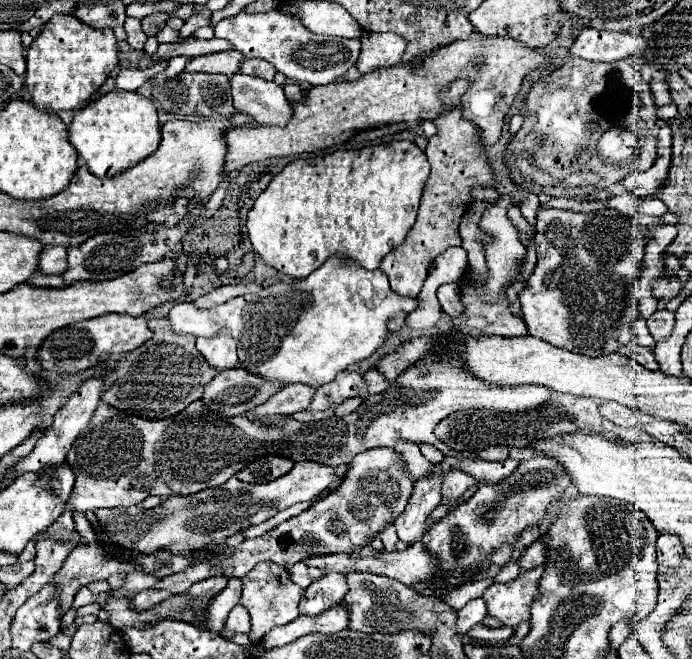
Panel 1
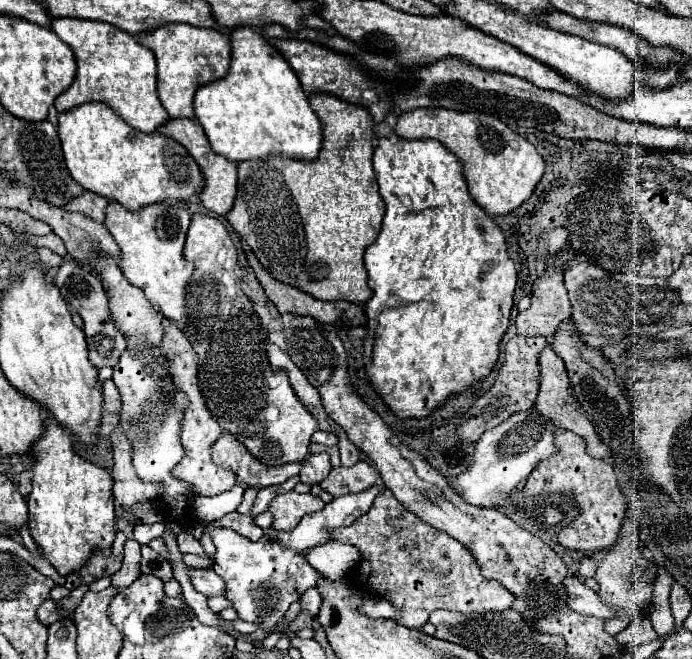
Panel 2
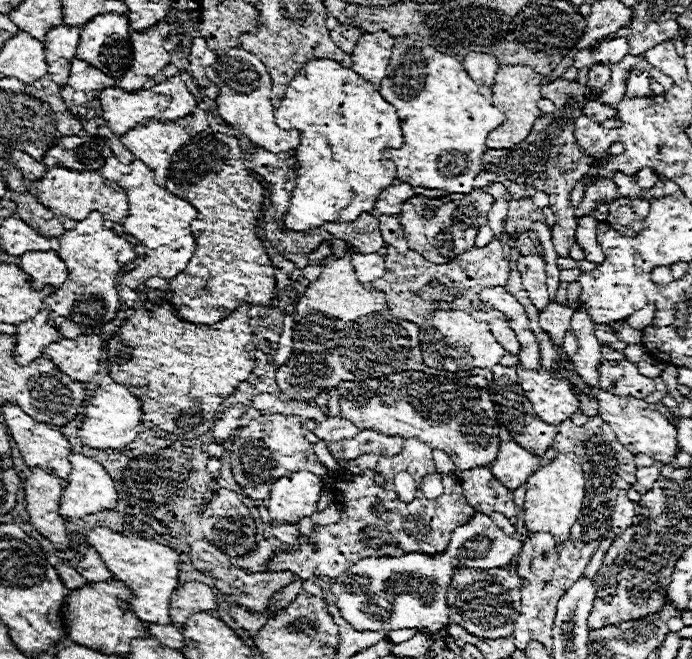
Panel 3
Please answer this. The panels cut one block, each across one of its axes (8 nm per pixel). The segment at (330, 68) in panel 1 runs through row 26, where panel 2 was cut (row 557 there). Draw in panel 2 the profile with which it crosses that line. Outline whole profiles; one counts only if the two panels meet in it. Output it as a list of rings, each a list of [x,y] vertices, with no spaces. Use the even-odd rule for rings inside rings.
[[[372,486],[358,494],[346,494],[346,496],[334,498],[320,512],[306,514],[294,530],[290,532],[274,530],[264,534],[256,542],[232,530],[224,530],[224,528],[210,530],[210,526],[206,526],[204,532],[212,534],[212,542],[216,546],[216,558],[212,568],[226,582],[224,596],[230,600],[232,608],[238,612],[238,618],[246,622],[254,622],[260,630],[268,634],[276,632],[276,624],[282,620],[290,604],[298,602],[308,588],[316,588],[318,580],[324,578],[318,570],[314,570],[306,562],[304,558],[306,550],[334,540],[330,532],[340,526],[350,526],[356,518],[366,514],[380,492],[382,492],[382,486]]]

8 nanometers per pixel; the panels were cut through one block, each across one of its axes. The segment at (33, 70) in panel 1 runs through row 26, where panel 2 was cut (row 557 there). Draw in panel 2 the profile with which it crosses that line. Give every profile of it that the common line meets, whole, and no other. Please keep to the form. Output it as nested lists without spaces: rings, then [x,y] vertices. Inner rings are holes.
[[[50,418],[46,432],[32,448],[32,494],[28,496],[28,530],[40,546],[42,556],[58,574],[80,570],[92,550],[112,554],[114,528],[114,496],[112,474],[72,450],[72,436]]]

